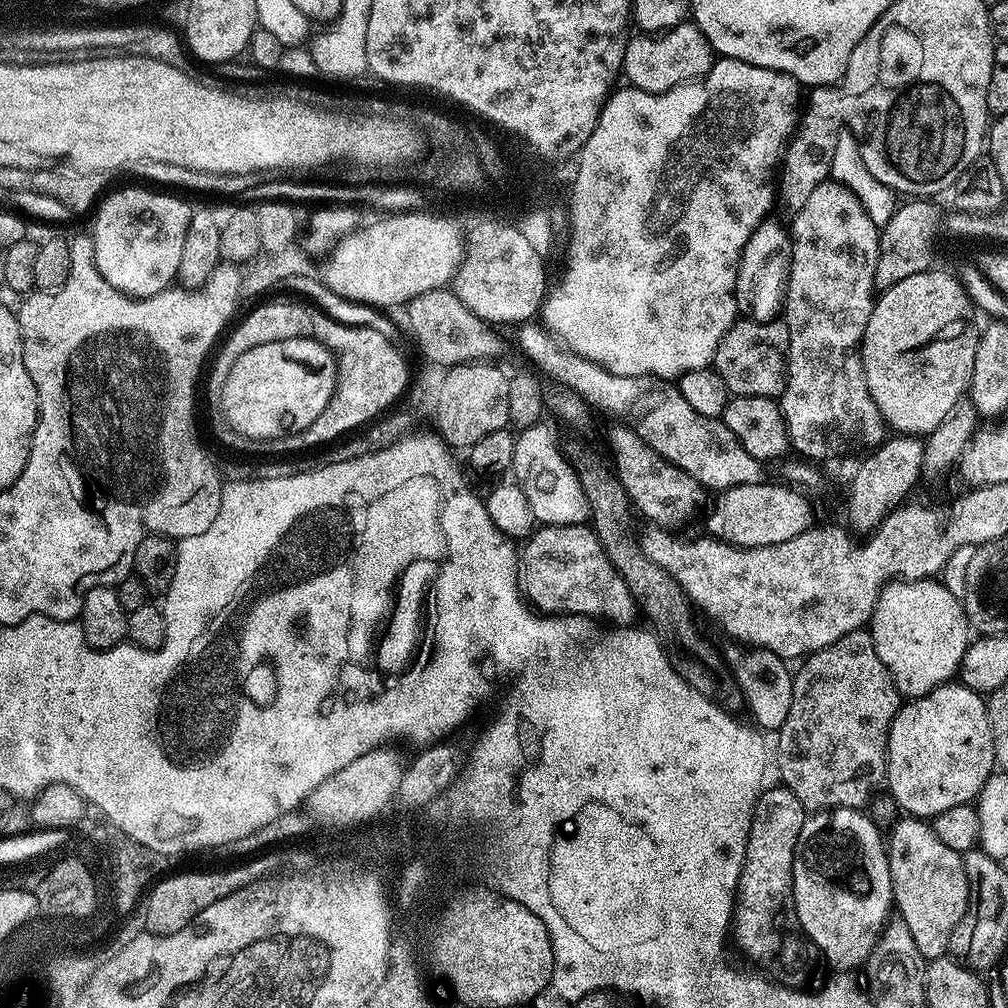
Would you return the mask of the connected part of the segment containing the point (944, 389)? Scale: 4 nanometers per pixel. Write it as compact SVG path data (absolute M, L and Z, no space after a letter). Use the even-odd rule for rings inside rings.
M936 271L910 274L910 278L902 278L902 282L883 289L875 297L864 342L860 345L866 382L884 415L884 423L893 433L905 436L927 437L943 422L946 414L953 409L954 402L972 387L974 354L978 350L981 333L978 324L976 328L978 312L964 285L952 272Z

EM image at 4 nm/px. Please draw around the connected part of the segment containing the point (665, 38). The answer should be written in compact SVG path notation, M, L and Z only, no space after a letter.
M685 22L677 28L669 29L661 34L636 34L632 41L624 44L623 75L628 75L627 83L633 88L641 88L644 92L663 94L680 84L690 84L704 79L705 74L712 69L714 53L706 34L694 22Z

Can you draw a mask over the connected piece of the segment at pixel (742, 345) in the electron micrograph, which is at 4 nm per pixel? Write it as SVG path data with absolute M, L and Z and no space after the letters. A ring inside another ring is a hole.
M775 318L768 321L737 319L716 351L714 361L716 373L722 378L722 382L726 382L732 396L779 397L784 391L789 342L790 334L783 319Z

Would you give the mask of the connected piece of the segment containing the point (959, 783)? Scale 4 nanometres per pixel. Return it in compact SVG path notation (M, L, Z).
M947 682L916 699L909 699L901 703L898 714L890 726L888 735L888 775L886 777L886 788L892 791L892 796L905 809L907 815L917 818L935 818L946 810L954 806L972 804L979 797L984 785L993 779L994 769L996 768L996 755L994 754L994 738L992 737L992 719L988 716L988 705L985 697L981 693L975 692L973 688L968 688L963 682Z

